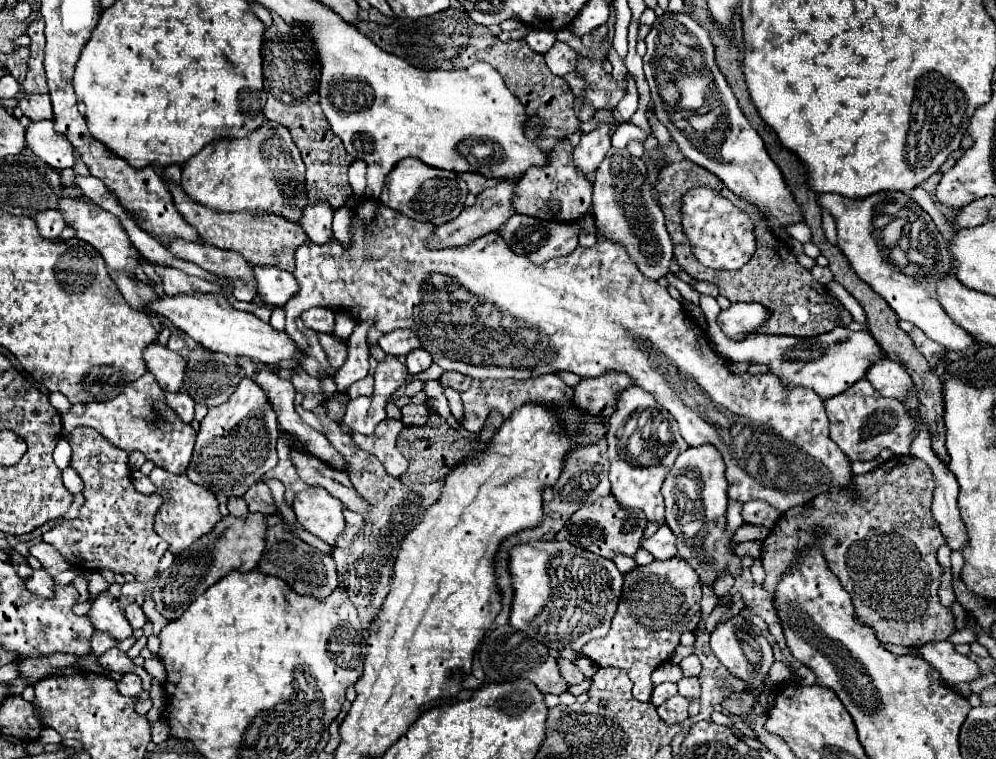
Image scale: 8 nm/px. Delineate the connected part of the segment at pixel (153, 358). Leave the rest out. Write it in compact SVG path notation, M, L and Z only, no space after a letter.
M152 342L144 350L144 364L162 390L178 392L182 388L186 360L180 354L168 350L160 342Z

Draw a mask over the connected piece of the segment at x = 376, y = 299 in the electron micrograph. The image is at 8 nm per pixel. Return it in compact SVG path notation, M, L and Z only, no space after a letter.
M364 200L362 206L358 206L354 210L352 216L352 248L344 250L336 238L332 238L330 244L318 246L314 242L306 242L298 248L296 252L296 270L294 276L300 282L300 292L298 296L294 296L294 300L290 300L284 308L286 308L286 334L294 340L296 348L300 352L308 350L308 340L297 329L296 318L314 306L336 306L346 310L356 322L360 320L376 320L376 328L380 332L392 332L396 328L408 328L412 330L420 340L422 340L422 348L426 352L432 354L434 364L438 364L442 370L452 370L452 372L460 372L464 376L470 378L478 378L478 380L506 380L506 378L514 378L514 380L528 380L528 378L538 378L542 374L554 374L554 372L574 372L582 378L600 378L606 372L624 372L632 378L634 386L640 386L642 390L646 390L648 394L652 394L658 404L662 408L666 408L678 422L680 434L682 438L688 442L688 446L702 446L702 444L712 444L720 450L724 464L726 464L726 478L728 478L728 496L740 502L750 502L750 500L766 500L768 504L772 504L776 510L786 512L786 508L794 508L798 504L806 504L806 500L812 500L818 494L826 494L834 488L848 492L848 496L856 496L854 494L854 476L852 476L852 468L850 468L850 460L844 456L844 452L830 440L828 436L828 416L824 410L824 400L814 394L810 388L804 386L796 386L796 388L786 388L782 384L782 380L772 374L760 374L760 376L752 376L752 374L740 374L736 376L734 372L730 372L730 362L726 362L724 358L720 358L708 344L706 340L706 332L692 320L688 320L684 306L674 300L666 288L662 288L658 282L646 280L642 276L642 272L638 272L636 264L628 258L626 250L620 244L612 244L608 240L598 240L592 248L584 248L578 246L570 256L562 256L562 258L554 258L548 260L542 266L534 266L530 264L530 260L526 260L524 256L514 256L510 252L510 248L506 248L504 240L500 240L500 236L496 232L490 232L462 248L444 248L438 252L430 252L426 248L426 244L422 244L422 240L426 240L426 236L430 236L430 232L434 230L434 224L420 224L416 220L410 220L408 216L402 216L400 212L394 212L386 206L382 206L376 200Z

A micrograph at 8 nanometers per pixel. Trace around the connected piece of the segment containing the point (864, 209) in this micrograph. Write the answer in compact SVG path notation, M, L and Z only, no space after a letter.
M878 192L864 200L852 200L842 198L838 194L822 194L818 198L818 204L826 208L828 212L834 212L836 224L838 224L838 248L844 252L844 256L850 260L852 270L876 292L880 294L888 306L896 312L900 320L912 322L918 326L928 338L936 340L950 352L966 350L974 344L974 338L968 336L960 326L956 326L950 316L944 312L940 302L936 300L936 282L946 276L946 272L952 268L952 256L948 252L948 242L938 234L932 218L904 192Z

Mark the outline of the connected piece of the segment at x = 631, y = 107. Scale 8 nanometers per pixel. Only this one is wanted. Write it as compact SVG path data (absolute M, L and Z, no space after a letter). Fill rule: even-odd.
M626 80L626 82L628 82L628 92L620 100L618 112L628 122L632 118L632 114L636 112L636 108L638 108L638 88L636 88L636 80Z

